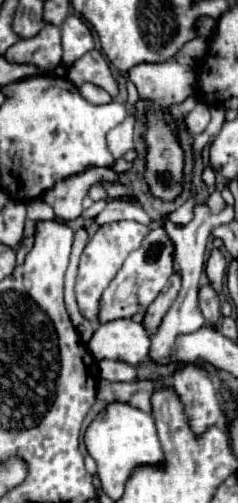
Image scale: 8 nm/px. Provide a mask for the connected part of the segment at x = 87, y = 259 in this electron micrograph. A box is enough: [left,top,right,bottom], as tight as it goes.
[75,221,149,327]

